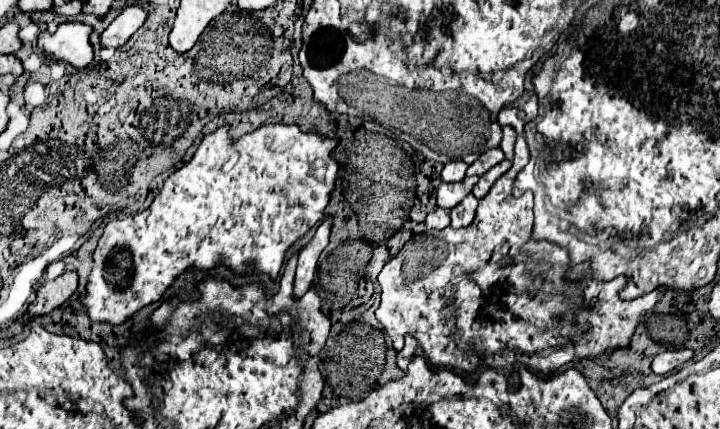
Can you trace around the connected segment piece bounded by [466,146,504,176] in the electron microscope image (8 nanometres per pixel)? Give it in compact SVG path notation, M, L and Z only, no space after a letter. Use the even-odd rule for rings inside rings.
M500 146L498 148L492 148L492 150L486 150L484 154L480 154L480 158L474 164L468 166L466 176L474 176L474 174L476 176L482 176L484 172L488 172L492 166L496 166L502 160L504 160L504 152L502 152Z

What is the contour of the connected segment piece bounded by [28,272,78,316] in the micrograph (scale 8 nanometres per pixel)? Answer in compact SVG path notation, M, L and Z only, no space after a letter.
M64 272L56 280L48 280L38 288L38 296L34 304L30 304L28 314L30 316L42 316L50 314L54 308L62 306L78 286L78 274L76 272Z

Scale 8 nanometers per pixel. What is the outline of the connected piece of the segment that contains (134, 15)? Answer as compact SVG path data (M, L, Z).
M140 6L124 8L116 16L116 20L100 34L102 48L120 48L122 44L126 44L126 40L144 24L146 16L146 10Z

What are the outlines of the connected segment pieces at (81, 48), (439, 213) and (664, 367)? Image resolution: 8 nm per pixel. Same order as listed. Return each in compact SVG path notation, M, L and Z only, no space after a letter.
M66 22L60 24L54 32L44 30L38 36L38 50L56 62L68 62L74 68L86 68L92 58L92 46L90 46L90 36L92 28L88 24L80 22Z
M436 208L436 210L432 210L428 216L426 216L426 228L428 230L442 230L442 228L446 228L446 226L450 226L450 216L448 216L448 210L444 210L444 208Z
M680 348L680 350L668 350L668 352L662 352L658 354L654 360L652 360L652 372L654 374L670 374L674 368L682 366L684 362L692 360L694 358L694 350L690 348Z

